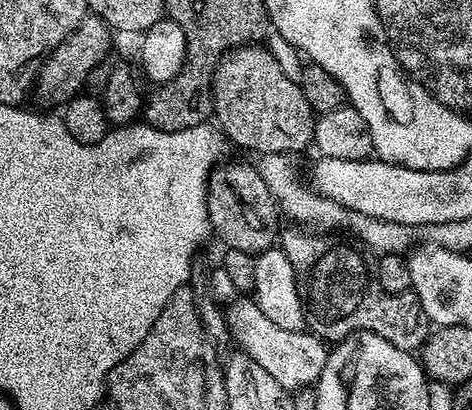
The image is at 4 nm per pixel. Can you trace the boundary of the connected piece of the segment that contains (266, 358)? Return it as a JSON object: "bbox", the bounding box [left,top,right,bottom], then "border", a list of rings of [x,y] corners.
{"bbox":[225,295,328,391],"border":[[[239,295],[235,298],[237,298],[236,301],[231,306],[228,304],[225,309],[227,329],[231,333],[231,341],[234,344],[239,344],[236,346],[242,352],[247,353],[253,359],[253,363],[259,364],[271,378],[277,379],[277,383],[281,383],[283,389],[298,391],[314,386],[327,362],[328,346],[310,331],[304,331],[303,329],[285,331],[285,327],[277,327],[277,323],[269,320],[261,311],[261,307],[257,307],[257,303],[250,296]]]}

